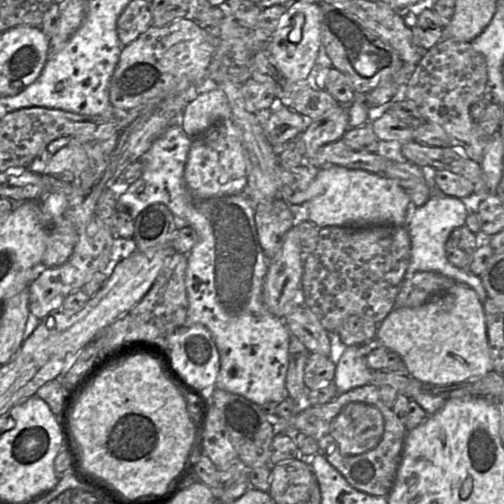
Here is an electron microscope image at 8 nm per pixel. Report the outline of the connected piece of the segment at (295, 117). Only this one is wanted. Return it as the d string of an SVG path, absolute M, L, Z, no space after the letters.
M279 98L275 99L269 109L272 113L263 128L268 141L273 146L285 146L287 142L302 134L312 121L312 119L281 105Z

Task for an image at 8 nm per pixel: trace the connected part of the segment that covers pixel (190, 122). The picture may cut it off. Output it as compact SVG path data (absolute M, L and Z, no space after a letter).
M217 87L199 94L189 102L179 116L179 124L187 135L195 137L217 121L230 118L231 107L228 98L222 89Z

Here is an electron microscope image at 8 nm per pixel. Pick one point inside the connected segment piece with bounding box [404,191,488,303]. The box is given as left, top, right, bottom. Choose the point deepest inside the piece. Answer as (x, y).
(430, 225)

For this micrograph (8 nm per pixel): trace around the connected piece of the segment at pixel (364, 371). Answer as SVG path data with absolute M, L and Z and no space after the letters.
M360 345L347 346L336 365L333 383L339 393L369 384L372 370L365 363Z

